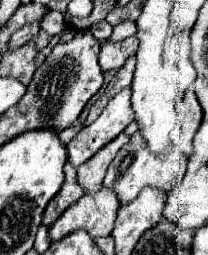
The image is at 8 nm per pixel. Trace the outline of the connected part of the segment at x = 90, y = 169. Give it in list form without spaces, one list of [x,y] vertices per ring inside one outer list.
[[[122,132],[118,138],[108,142],[98,154],[94,154],[94,158],[90,158],[82,166],[78,166],[78,182],[84,188],[84,192],[96,192],[96,190],[102,188],[102,178],[106,176],[106,170],[108,170],[110,162],[114,160],[118,150],[126,142],[128,142],[128,134]]]

